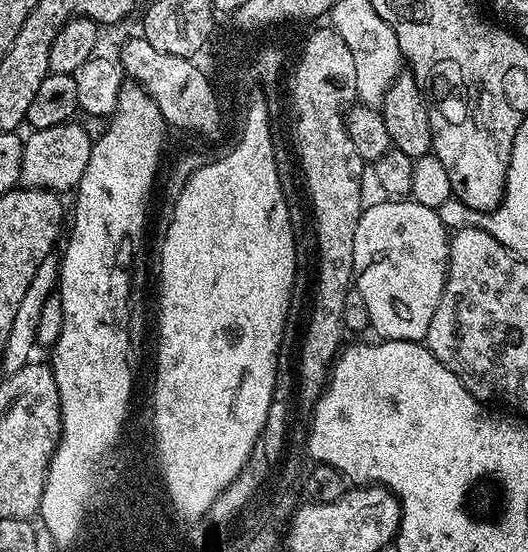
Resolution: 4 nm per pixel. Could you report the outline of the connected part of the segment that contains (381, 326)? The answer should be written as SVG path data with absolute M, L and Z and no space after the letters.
M383 199L380 205L370 206L365 208L360 217L360 221L356 225L355 240L353 242L353 271L354 281L353 288L360 293L360 297L364 300L364 305L368 308L370 317L371 332L375 332L377 338L381 340L408 340L410 342L421 342L425 340L428 331L428 325L431 324L432 316L436 311L436 305L439 304L439 299L443 295L443 286L446 283L446 269L449 263L450 247L449 247L449 232L448 229L440 221L437 210L418 202L405 200Z

